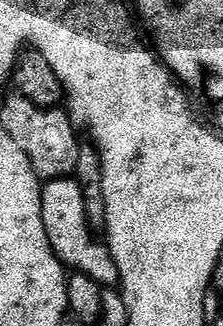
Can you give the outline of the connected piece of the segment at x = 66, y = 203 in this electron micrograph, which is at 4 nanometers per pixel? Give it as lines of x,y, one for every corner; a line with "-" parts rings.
74,178
49,180
43,185
40,193
42,198
42,222
48,225
50,246
55,256
60,259
65,269
73,273
82,271
82,262
86,262
92,270
104,272
112,249
107,243
95,240
94,230
86,218
86,198
82,198
80,183

